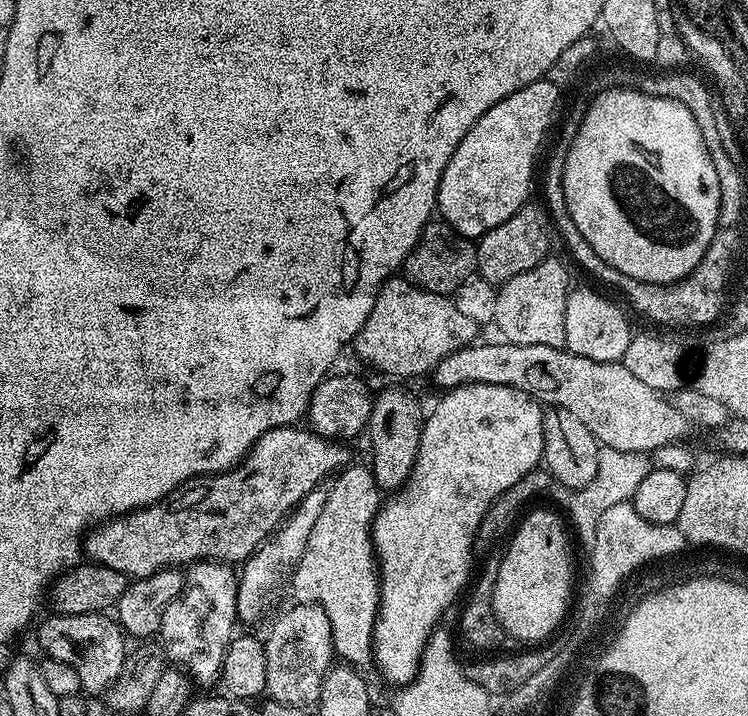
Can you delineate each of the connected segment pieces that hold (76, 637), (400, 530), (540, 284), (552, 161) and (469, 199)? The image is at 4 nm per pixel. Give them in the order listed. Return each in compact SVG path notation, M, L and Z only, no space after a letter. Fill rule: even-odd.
M98 612L86 614L51 614L39 621L40 629L36 636L40 639L43 655L50 660L66 662L78 670L81 689L85 693L107 693L116 679L125 671L126 651L124 652L125 633L111 615Z
M463 384L461 388L454 388L443 393L444 396L436 404L433 412L427 413L422 430L422 438L418 446L418 454L414 466L408 475L408 481L401 488L395 489L392 496L383 501L376 517L372 519L372 550L376 553L376 562L380 573L380 609L376 612L376 623L372 626L372 655L375 667L395 686L409 684L420 669L420 659L424 653L432 632L437 629L440 615L452 604L452 599L465 591L468 580L468 567L472 564L472 544L476 540L476 531L482 522L489 506L501 496L514 482L521 480L526 474L535 472L541 467L544 459L544 435L542 434L542 418L544 413L541 405L527 396L524 392L514 390L510 386L494 386L493 384Z
M555 258L543 260L534 270L526 270L526 274L518 274L518 278L510 278L510 282L499 285L496 294L495 327L500 327L500 332L509 344L522 346L554 346L564 348L566 338L566 298L570 291L568 272L564 264Z
M555 137L552 144L552 153L548 156L548 169L544 172L544 200L546 211L550 217L551 223L560 231L560 236L564 239L564 244L568 247L568 252L593 276L596 280L601 280L604 284L609 284L612 288L617 288L642 315L648 320L653 320L656 324L665 324L668 328L696 328L699 324L711 325L713 322L721 319L725 311L726 304L708 304L708 288L714 288L714 280L696 280L696 275L691 272L690 275L684 276L677 284L647 284L610 266L582 238L578 226L574 226L574 218L570 218L568 207L564 204L564 163L566 162L564 151L564 140Z
M548 79L535 80L530 86L494 102L474 126L458 142L450 162L440 179L436 207L443 223L449 224L457 236L479 238L494 226L502 226L510 214L529 203L532 167L540 152L540 143L552 124L556 103L562 88Z

